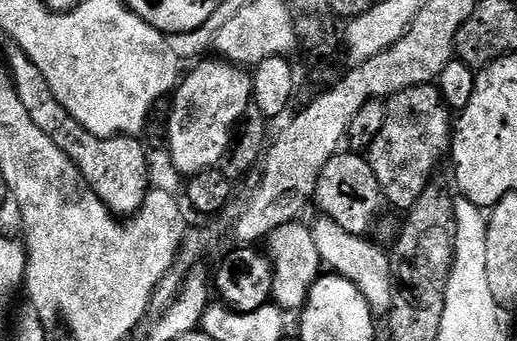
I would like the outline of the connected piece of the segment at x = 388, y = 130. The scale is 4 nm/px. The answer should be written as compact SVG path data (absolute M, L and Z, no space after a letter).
M434 84L401 90L386 100L384 107L383 121L367 148L367 160L384 200L401 211L408 211L421 193L428 190L431 183L428 176L442 159L444 162L448 158L453 115Z

